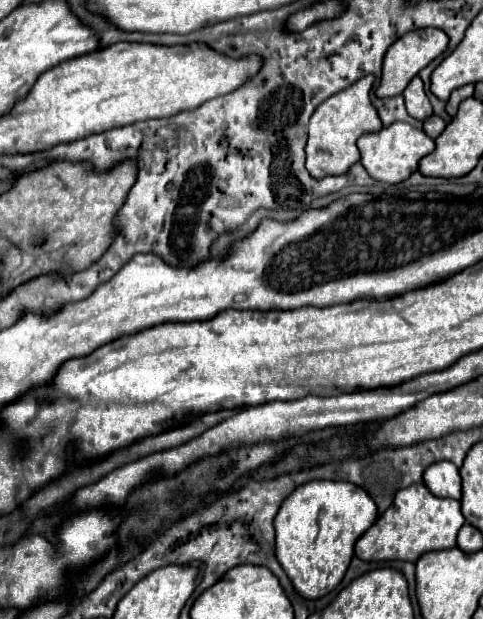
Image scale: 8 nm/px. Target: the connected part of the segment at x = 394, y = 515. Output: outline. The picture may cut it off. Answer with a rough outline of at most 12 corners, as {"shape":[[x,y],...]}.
{"shape":[[410,485],[356,541],[362,561],[454,549],[456,499]]}

